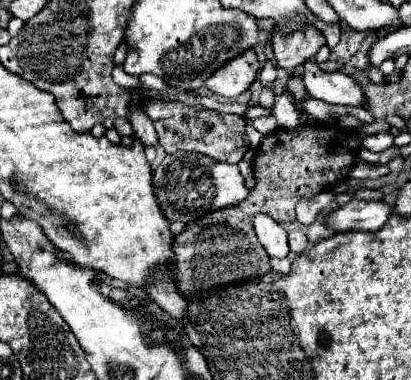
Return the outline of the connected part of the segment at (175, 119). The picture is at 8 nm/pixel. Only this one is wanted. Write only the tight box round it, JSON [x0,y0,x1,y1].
[111,65,249,163]

